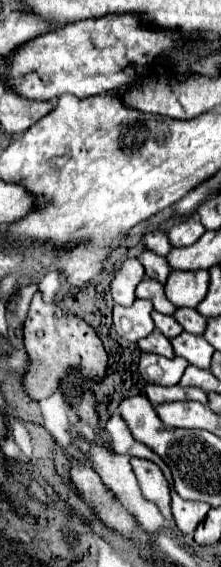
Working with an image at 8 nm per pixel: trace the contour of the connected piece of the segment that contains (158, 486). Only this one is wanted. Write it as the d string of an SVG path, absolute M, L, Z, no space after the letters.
M131 458L131 466L139 480L143 496L149 502L157 504L161 514L167 520L171 520L171 496L169 496L169 484L163 472L151 460L143 460L143 458Z

